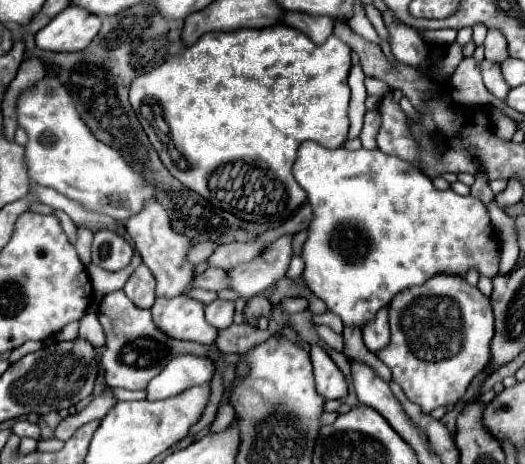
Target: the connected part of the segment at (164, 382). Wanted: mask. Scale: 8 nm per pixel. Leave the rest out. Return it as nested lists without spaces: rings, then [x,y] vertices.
[[[177,355],[169,361],[169,365],[149,381],[147,399],[161,401],[175,397],[191,387],[209,385],[215,375],[215,365],[207,357],[197,355]]]

